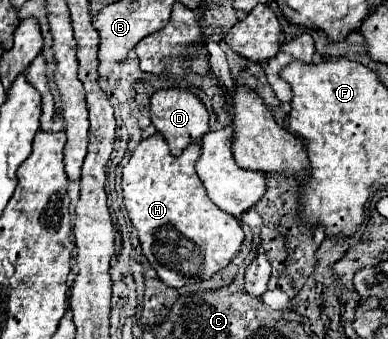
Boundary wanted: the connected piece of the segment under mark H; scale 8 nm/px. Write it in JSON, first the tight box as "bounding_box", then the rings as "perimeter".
{"bounding_box":[122,135,244,287],"perimeter":[[[152,135],[138,143],[122,169],[124,207],[138,231],[142,253],[168,287],[184,287],[190,279],[210,279],[238,255],[244,231],[236,217],[214,205],[194,169],[200,145],[192,143],[180,157],[172,157],[166,141]]]}

